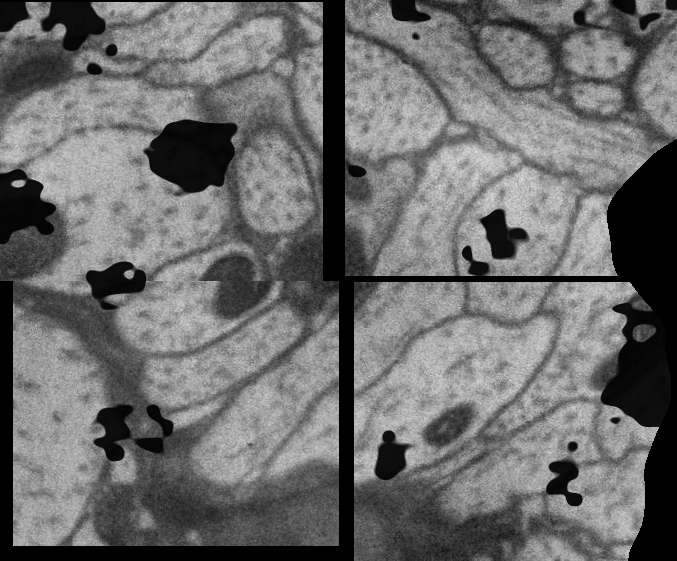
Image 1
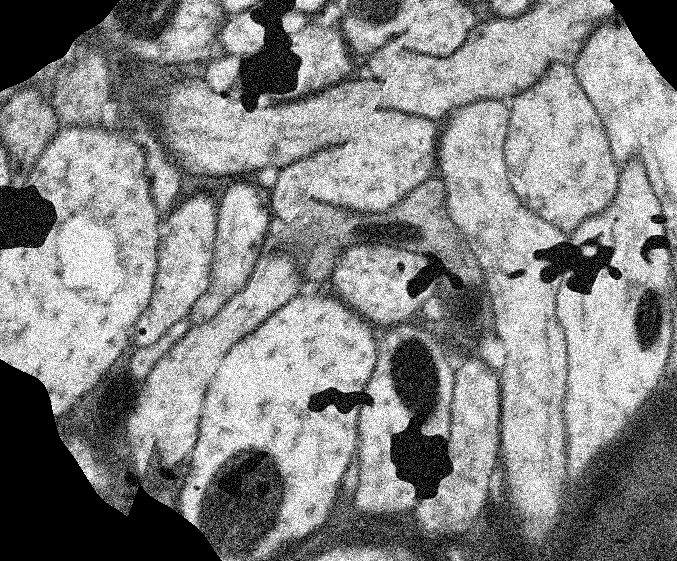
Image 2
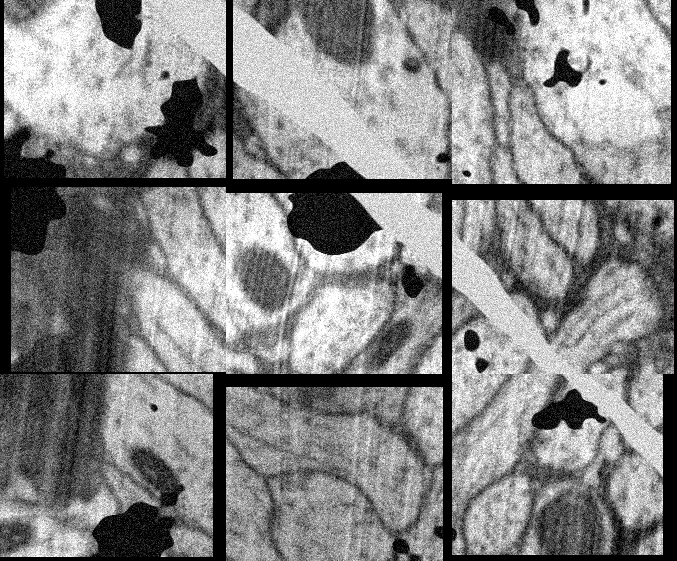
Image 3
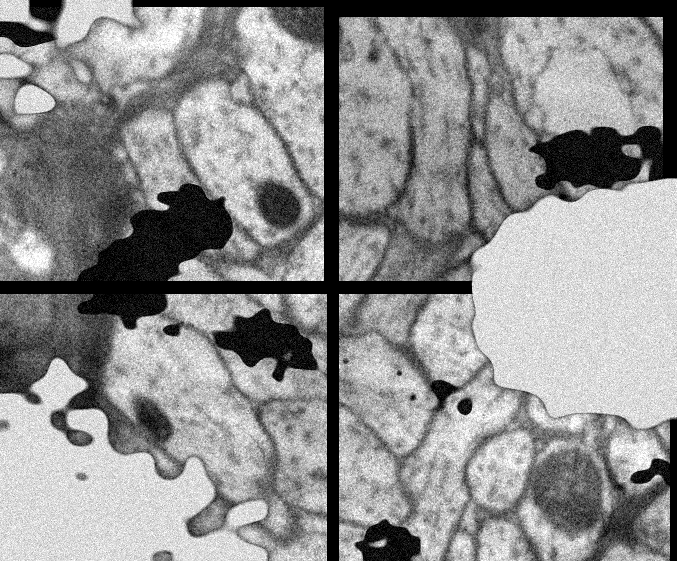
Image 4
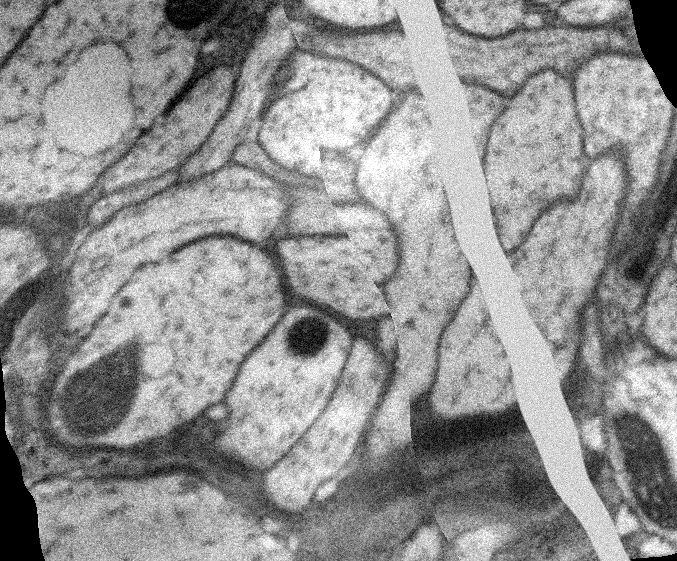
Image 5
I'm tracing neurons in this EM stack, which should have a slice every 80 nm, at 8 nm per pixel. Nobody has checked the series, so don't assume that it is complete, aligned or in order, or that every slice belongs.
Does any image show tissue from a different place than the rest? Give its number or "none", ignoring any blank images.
none

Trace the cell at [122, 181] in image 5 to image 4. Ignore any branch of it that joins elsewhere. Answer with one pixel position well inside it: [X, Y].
[512, 146]

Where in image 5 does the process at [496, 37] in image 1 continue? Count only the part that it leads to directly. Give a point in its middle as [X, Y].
[492, 5]

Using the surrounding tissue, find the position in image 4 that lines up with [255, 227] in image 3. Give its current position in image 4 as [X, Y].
[251, 152]

